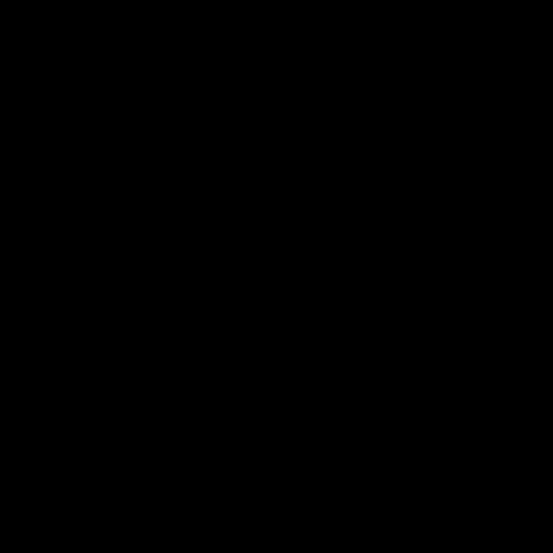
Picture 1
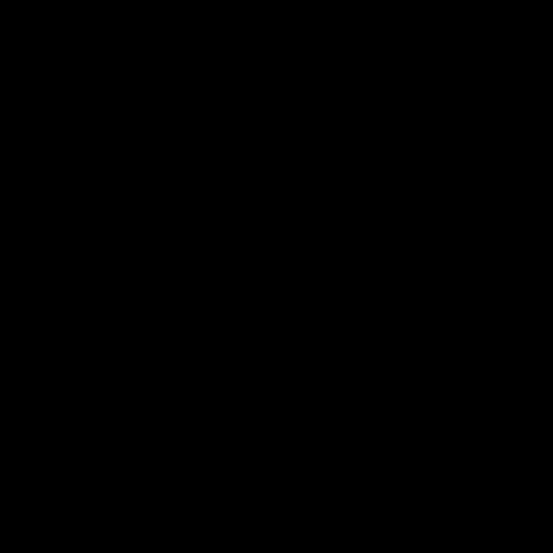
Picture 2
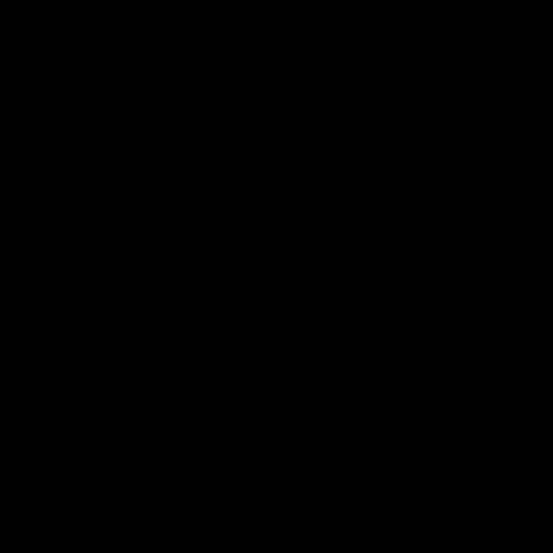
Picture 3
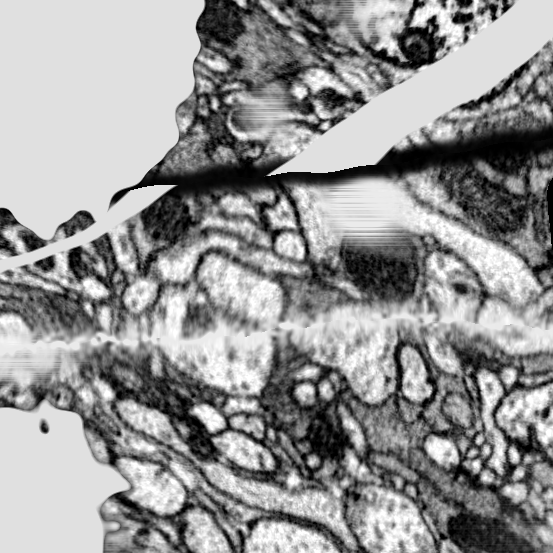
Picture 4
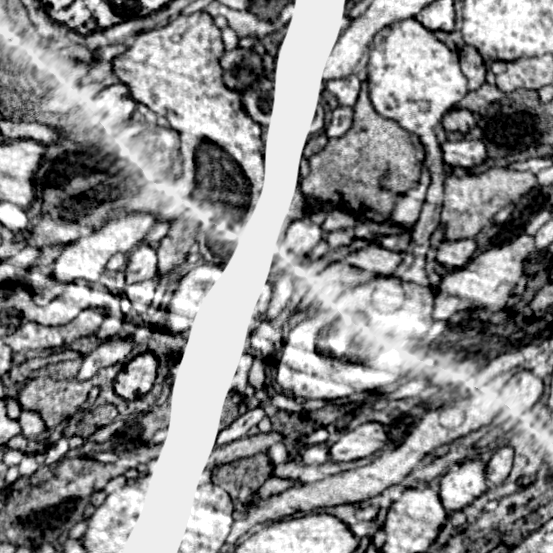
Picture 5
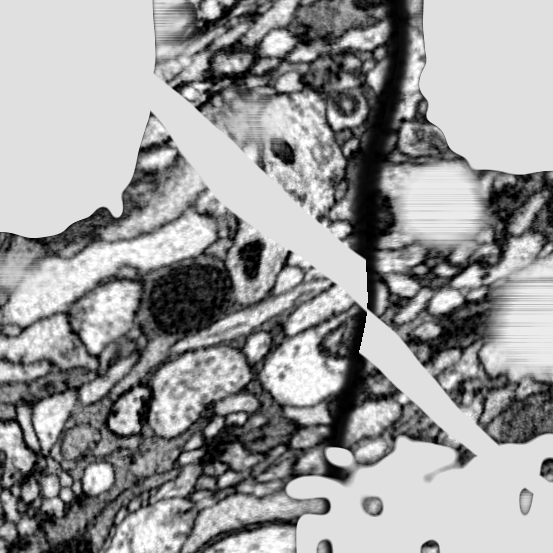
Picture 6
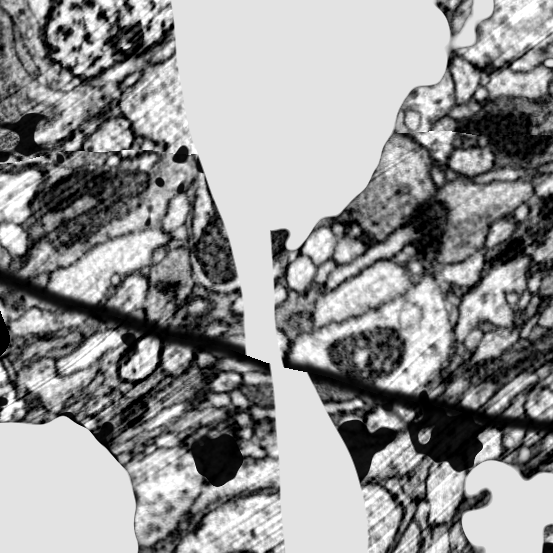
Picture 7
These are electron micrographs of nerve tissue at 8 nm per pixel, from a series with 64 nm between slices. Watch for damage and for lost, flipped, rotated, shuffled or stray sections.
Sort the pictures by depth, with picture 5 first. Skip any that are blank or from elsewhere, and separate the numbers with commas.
5, 7, 6, 4

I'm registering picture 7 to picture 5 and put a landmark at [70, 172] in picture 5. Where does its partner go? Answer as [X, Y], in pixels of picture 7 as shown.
[75, 194]

